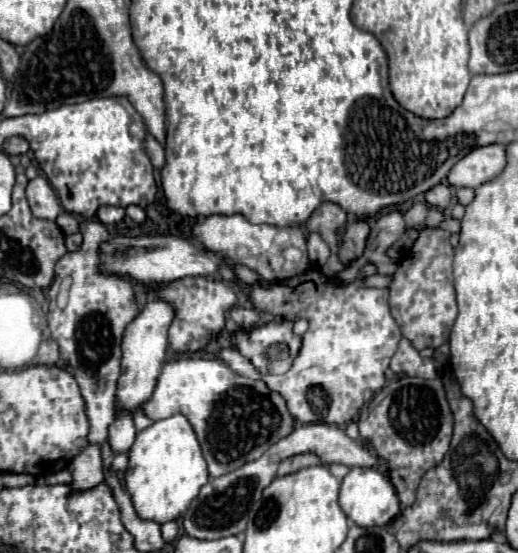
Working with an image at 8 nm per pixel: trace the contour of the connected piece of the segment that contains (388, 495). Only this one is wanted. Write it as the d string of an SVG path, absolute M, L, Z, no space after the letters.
M352 467L350 473L342 479L340 507L352 523L362 525L366 529L388 525L400 513L400 501L394 485L390 483L390 477L370 467Z

